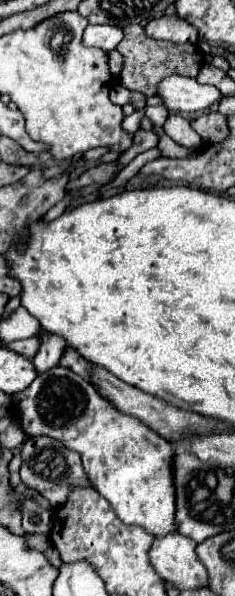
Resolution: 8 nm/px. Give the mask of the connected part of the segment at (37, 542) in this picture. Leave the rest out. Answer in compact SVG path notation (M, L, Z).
M27 534L24 538L30 548L41 552L44 552L48 546L50 546L49 538L42 534L36 534L36 536L30 536L30 534Z

